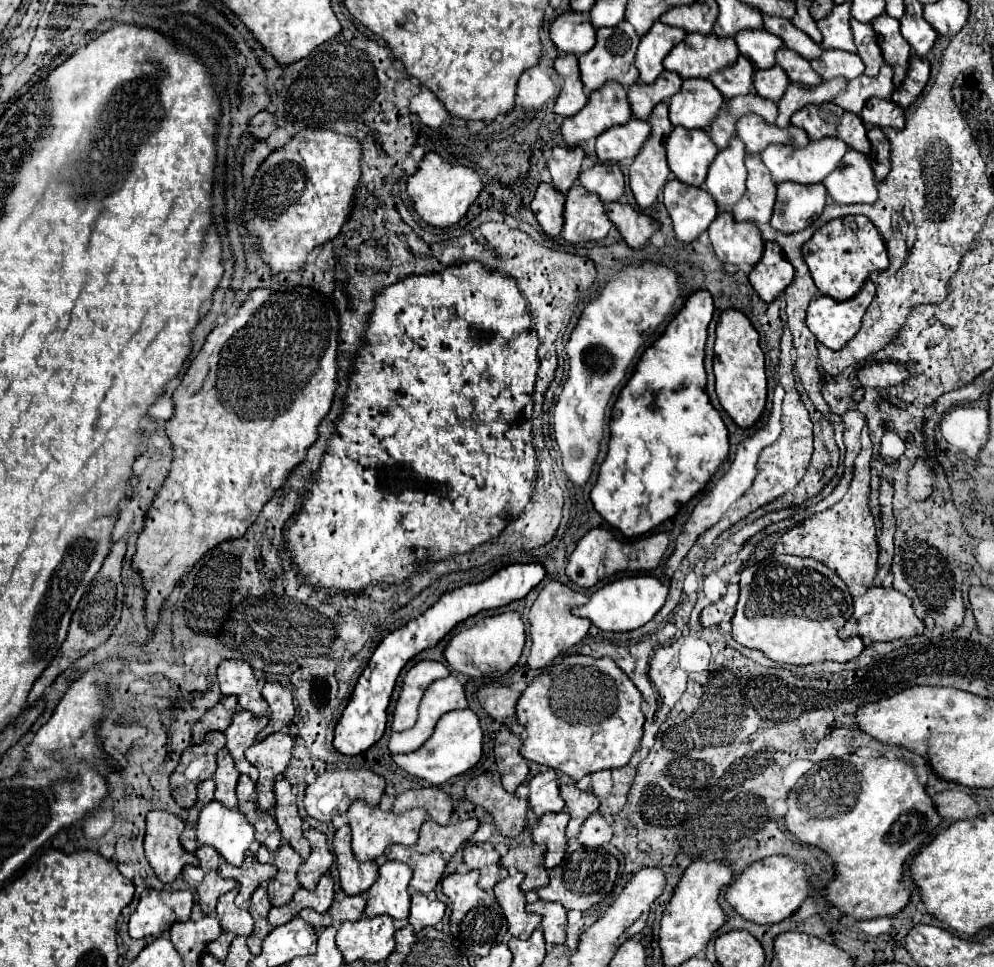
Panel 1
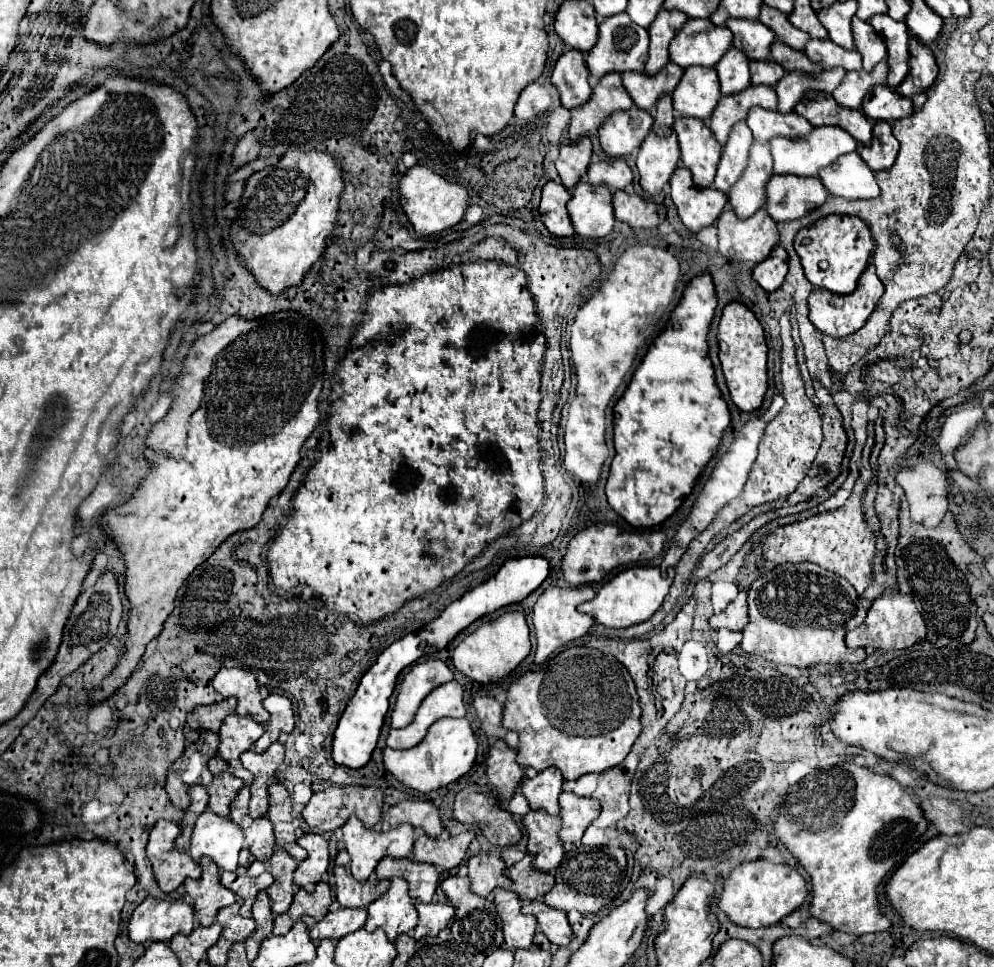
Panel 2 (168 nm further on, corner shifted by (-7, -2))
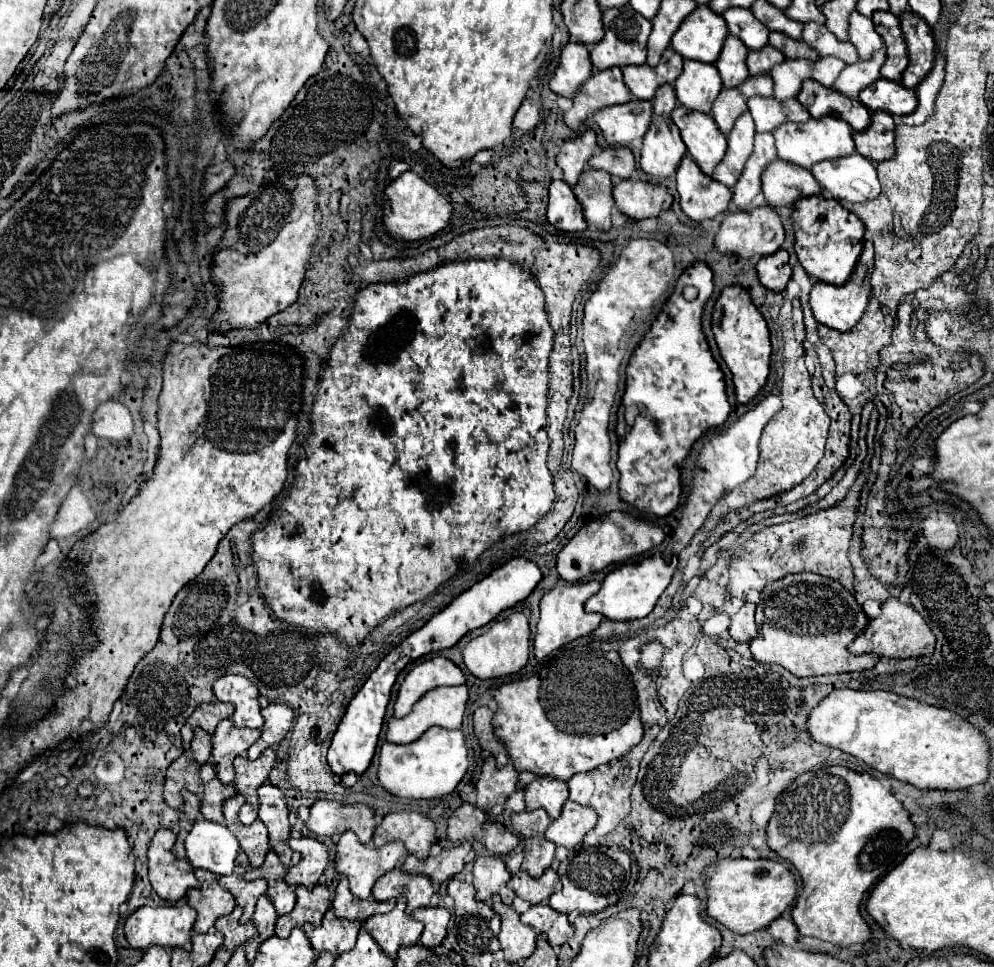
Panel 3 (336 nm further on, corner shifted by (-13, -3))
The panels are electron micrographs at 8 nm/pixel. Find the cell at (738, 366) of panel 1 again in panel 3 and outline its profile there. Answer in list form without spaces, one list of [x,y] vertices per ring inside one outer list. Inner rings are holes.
[[[727,286],[719,294],[719,298],[713,306],[713,336],[721,350],[721,358],[725,360],[727,368],[733,374],[735,396],[741,404],[747,404],[763,388],[763,384],[769,376],[771,342],[769,342],[769,328],[767,328],[761,312],[751,302],[745,288]]]

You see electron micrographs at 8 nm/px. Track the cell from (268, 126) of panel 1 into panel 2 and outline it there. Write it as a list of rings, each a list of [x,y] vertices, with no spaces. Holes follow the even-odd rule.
[[[253,131],[245,133],[239,139],[239,143],[237,143],[235,151],[233,151],[233,165],[235,167],[241,167],[241,165],[257,159],[257,155],[259,155],[261,149],[263,149],[263,145],[257,143],[257,135],[253,135]]]

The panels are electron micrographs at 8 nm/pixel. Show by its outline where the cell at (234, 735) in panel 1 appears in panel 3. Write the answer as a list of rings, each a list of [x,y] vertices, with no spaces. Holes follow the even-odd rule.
[[[223,720],[217,724],[217,730],[213,732],[213,750],[211,750],[211,762],[217,770],[217,776],[223,784],[231,784],[235,778],[233,772],[233,760],[239,754],[245,754],[247,748],[259,738],[259,730],[249,728],[235,728],[231,720]]]

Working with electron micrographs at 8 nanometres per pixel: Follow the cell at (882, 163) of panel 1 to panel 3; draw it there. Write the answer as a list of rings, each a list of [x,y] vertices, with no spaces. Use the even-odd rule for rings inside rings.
[[[871,112],[871,124],[863,132],[853,132],[857,152],[871,162],[889,160],[895,154],[895,122],[887,112]]]

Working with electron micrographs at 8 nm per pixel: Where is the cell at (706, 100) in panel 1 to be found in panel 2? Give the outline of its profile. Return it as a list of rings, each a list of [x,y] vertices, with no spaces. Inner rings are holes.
[[[689,67],[681,83],[673,91],[673,107],[685,115],[705,121],[711,117],[713,109],[721,99],[719,79],[715,69],[705,67]]]

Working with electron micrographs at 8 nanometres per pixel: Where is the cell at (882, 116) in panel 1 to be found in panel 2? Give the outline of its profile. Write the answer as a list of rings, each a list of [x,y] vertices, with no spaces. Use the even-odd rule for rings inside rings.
[[[875,87],[863,101],[863,113],[873,121],[897,121],[913,115],[913,101],[889,87]]]

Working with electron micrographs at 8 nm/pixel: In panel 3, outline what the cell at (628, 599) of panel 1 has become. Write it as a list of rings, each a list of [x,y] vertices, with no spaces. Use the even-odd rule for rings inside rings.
[[[661,554],[645,556],[637,564],[617,566],[601,582],[601,590],[585,602],[585,610],[587,612],[599,612],[599,614],[603,614],[609,620],[635,620],[635,618],[643,618],[643,616],[647,616],[653,610],[657,598],[663,594],[663,590],[671,582],[673,572],[675,572],[675,564],[667,564],[661,558]]]

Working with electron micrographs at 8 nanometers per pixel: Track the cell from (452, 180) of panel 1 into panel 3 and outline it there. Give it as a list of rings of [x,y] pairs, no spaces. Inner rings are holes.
[[[413,170],[403,172],[399,178],[395,178],[391,184],[385,186],[385,200],[389,202],[389,214],[387,208],[383,210],[383,224],[387,234],[393,240],[421,240],[427,238],[439,230],[443,230],[451,216],[451,204],[445,200],[433,186],[429,186],[423,178],[419,178]]]

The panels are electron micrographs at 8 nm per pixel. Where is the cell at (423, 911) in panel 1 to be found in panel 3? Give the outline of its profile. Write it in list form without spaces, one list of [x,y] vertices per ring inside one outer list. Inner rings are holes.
[[[417,908],[413,918],[425,924],[425,930],[419,938],[419,944],[425,948],[439,946],[447,934],[447,924],[451,914],[445,908]]]

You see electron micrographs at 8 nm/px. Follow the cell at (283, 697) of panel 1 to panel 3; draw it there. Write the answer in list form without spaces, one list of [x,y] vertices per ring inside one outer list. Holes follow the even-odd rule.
[[[275,702],[275,704],[269,704],[267,708],[263,708],[261,712],[263,712],[265,724],[261,728],[259,740],[247,750],[249,760],[255,760],[265,748],[279,744],[295,724],[295,714],[287,704]]]

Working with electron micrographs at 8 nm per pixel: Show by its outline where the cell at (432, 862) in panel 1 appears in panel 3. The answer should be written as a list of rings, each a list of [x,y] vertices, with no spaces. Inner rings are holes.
[[[391,870],[385,872],[373,886],[373,898],[377,902],[385,902],[391,898],[405,896],[407,898],[407,908],[405,912],[411,914],[417,908],[429,906],[429,900],[433,896],[433,884],[425,876],[409,876],[401,870]]]

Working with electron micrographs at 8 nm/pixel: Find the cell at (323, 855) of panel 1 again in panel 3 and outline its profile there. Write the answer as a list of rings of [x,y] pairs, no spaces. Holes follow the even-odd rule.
[[[289,838],[289,846],[301,854],[299,864],[291,866],[287,870],[287,884],[289,886],[305,886],[313,888],[317,880],[321,878],[329,858],[327,858],[327,846],[315,838]]]

